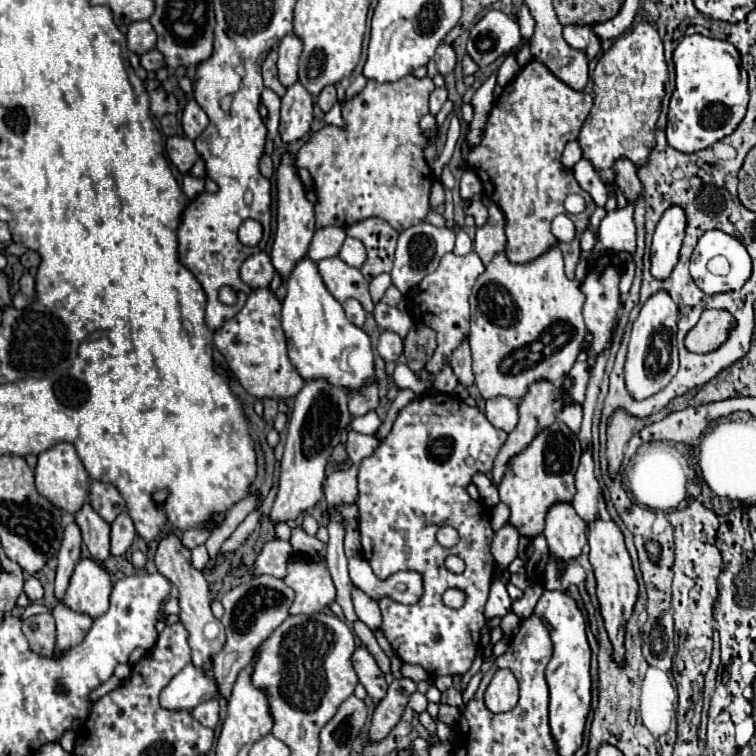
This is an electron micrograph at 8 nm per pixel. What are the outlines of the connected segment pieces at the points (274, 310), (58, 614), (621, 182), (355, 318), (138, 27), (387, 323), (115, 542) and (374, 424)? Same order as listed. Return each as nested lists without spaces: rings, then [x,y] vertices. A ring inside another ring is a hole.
[[[269,288],[253,290],[243,310],[215,332],[213,344],[225,356],[239,384],[255,398],[293,398],[305,384],[287,358],[287,344],[281,328],[281,302]]]
[[[57,604],[53,610],[53,618],[57,624],[57,640],[55,640],[55,658],[73,646],[81,644],[85,634],[89,632],[93,620],[87,614],[77,614],[69,610],[65,604]]]
[[[617,162],[617,188],[625,194],[627,202],[637,202],[637,198],[641,198],[643,186],[631,162]]]
[[[355,298],[345,300],[343,302],[343,310],[345,310],[345,316],[347,316],[347,320],[351,324],[355,324],[359,328],[365,324],[365,310],[363,310],[363,306],[361,306],[359,300],[355,300]]]
[[[141,20],[141,22],[133,22],[129,26],[129,32],[127,32],[127,46],[131,52],[135,54],[145,54],[149,50],[155,48],[155,42],[157,42],[157,36],[155,36],[155,30],[151,26],[149,20]]]
[[[379,302],[379,304],[375,306],[375,320],[377,320],[379,328],[383,328],[383,330],[393,330],[393,332],[397,332],[401,338],[407,336],[409,328],[411,328],[411,324],[413,324],[413,320],[409,318],[409,314],[401,312],[401,310],[393,308],[393,306],[387,306],[385,302]]]
[[[123,512],[111,524],[111,554],[113,556],[123,556],[131,548],[133,538],[135,538],[133,520],[129,518],[127,512]]]
[[[367,412],[365,416],[353,420],[351,426],[353,426],[355,432],[361,432],[361,434],[375,434],[375,432],[379,430],[379,426],[381,426],[381,420],[379,420],[379,416],[377,416],[375,412]]]

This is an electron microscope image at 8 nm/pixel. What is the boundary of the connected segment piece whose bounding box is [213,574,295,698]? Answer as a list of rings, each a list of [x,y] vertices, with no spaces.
[[[265,574],[245,580],[243,584],[235,586],[233,590],[229,590],[223,596],[221,604],[225,608],[225,614],[223,614],[221,622],[227,632],[227,644],[215,656],[215,662],[213,662],[213,672],[215,672],[217,684],[219,684],[221,696],[227,698],[231,694],[237,674],[251,662],[257,642],[261,642],[261,638],[267,638],[289,616],[289,606],[293,602],[293,598],[295,598],[293,590],[289,586],[285,586],[283,580],[279,580],[275,576],[265,576]]]

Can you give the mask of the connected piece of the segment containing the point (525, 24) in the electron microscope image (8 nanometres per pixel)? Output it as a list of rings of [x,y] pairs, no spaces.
[[[525,4],[517,10],[517,16],[519,16],[519,28],[521,28],[521,42],[519,42],[519,46],[515,48],[515,52],[521,50],[521,46],[525,46],[525,44],[529,42],[529,38],[533,36],[533,28],[535,28],[533,16],[529,14],[529,8],[527,8]]]

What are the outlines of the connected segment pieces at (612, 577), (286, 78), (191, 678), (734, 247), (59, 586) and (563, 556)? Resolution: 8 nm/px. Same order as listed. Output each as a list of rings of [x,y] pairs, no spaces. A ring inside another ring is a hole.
[[[597,520],[593,522],[593,526],[589,526],[589,546],[591,546],[589,560],[597,580],[599,610],[601,610],[609,640],[613,644],[613,660],[621,666],[625,662],[625,626],[637,602],[637,580],[631,566],[631,556],[625,548],[623,534],[613,520]]]
[[[287,34],[279,44],[279,82],[287,88],[297,82],[297,62],[301,56],[301,40],[295,34]]]
[[[187,664],[159,694],[159,704],[165,710],[181,712],[193,710],[197,704],[207,702],[217,696],[217,686],[213,682],[213,672],[197,670]]]
[[[709,230],[699,238],[699,242],[693,250],[689,272],[691,272],[691,278],[695,280],[695,284],[705,294],[739,290],[751,276],[751,256],[747,254],[745,246],[737,238],[733,238],[721,230]]]
[[[69,524],[65,528],[65,536],[59,548],[59,566],[57,566],[57,576],[55,576],[55,598],[57,602],[63,602],[65,590],[69,586],[69,578],[73,574],[73,568],[79,562],[79,552],[81,552],[81,532],[77,524]]]
[[[559,502],[553,504],[547,514],[543,536],[559,570],[565,570],[565,564],[577,558],[587,544],[587,526],[577,518],[571,504]]]

